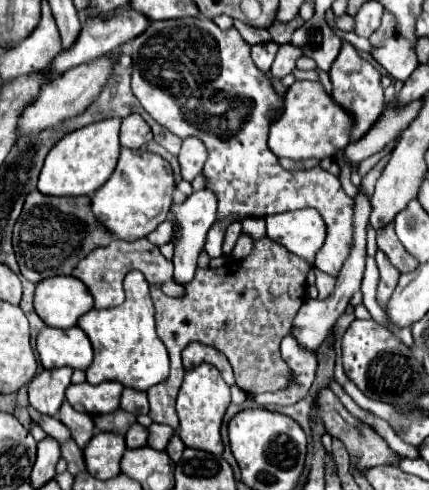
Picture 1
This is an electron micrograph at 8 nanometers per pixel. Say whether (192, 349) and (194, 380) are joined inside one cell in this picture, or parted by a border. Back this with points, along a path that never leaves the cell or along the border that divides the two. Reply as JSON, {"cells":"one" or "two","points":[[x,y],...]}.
{"cells":"two","points":[[185,371],[190,371],[202,364],[214,365],[223,376],[225,383],[230,386]]}

